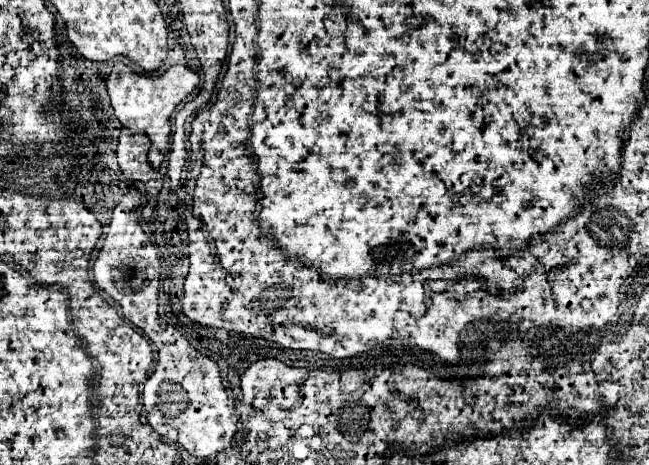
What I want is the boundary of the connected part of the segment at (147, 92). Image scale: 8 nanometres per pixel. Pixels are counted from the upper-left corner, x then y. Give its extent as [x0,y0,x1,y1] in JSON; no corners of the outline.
[107,63,199,167]

